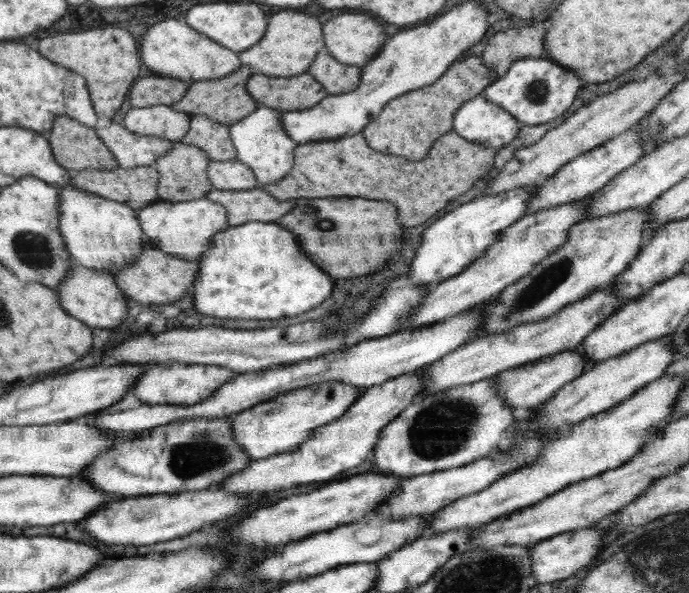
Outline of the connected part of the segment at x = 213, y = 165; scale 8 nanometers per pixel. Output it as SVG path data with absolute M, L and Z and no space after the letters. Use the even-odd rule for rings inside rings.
M237 158L224 162L211 161L207 177L213 188L218 190L248 190L257 187L253 170Z

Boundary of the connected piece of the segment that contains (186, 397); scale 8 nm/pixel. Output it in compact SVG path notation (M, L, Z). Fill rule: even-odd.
M150 364L146 374L137 380L132 394L147 405L192 406L210 397L222 385L230 382L236 373L229 368L216 365L199 364Z

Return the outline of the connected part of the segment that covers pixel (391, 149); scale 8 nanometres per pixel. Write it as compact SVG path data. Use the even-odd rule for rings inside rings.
M480 57L456 60L448 70L428 86L410 91L388 102L376 122L370 122L362 134L372 150L382 154L398 154L408 160L422 160L432 148L434 140L450 132L455 112L466 102L482 95L483 90L499 79L498 73L489 69Z

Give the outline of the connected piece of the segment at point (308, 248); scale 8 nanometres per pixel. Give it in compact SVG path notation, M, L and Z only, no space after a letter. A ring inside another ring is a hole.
M300 198L295 206L277 224L294 232L308 258L328 272L333 280L372 275L402 246L402 228L390 202L364 198Z

